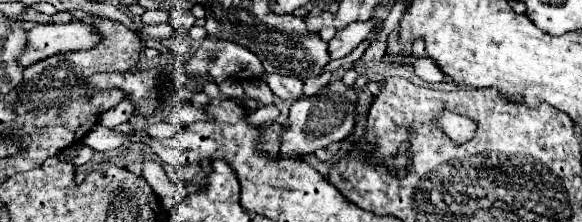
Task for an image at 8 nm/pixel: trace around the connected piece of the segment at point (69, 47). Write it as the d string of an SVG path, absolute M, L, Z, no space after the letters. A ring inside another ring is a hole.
M48 23L28 31L28 47L20 55L20 65L28 67L36 61L48 59L58 53L92 49L102 41L98 29L90 23Z

